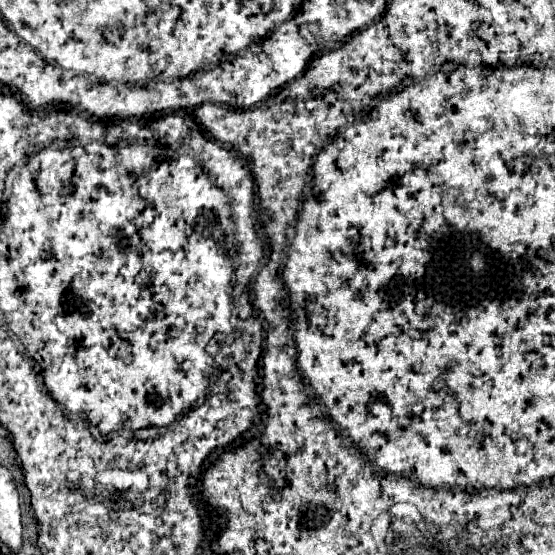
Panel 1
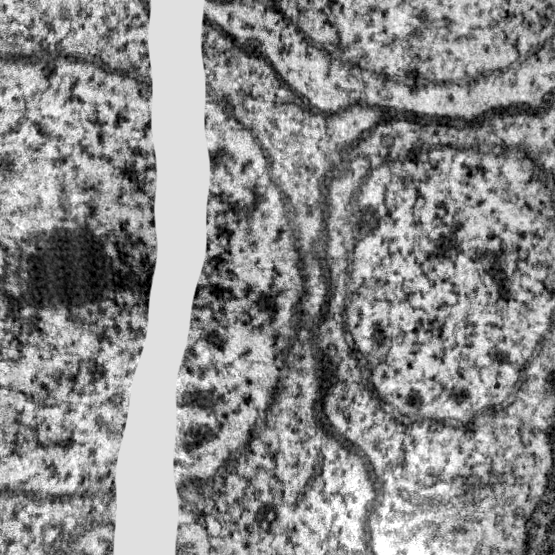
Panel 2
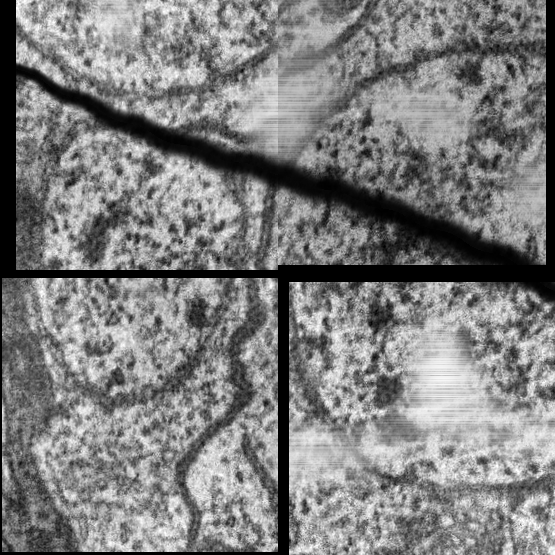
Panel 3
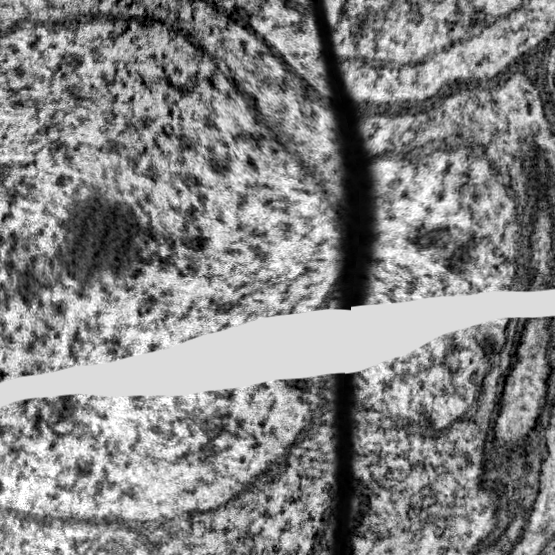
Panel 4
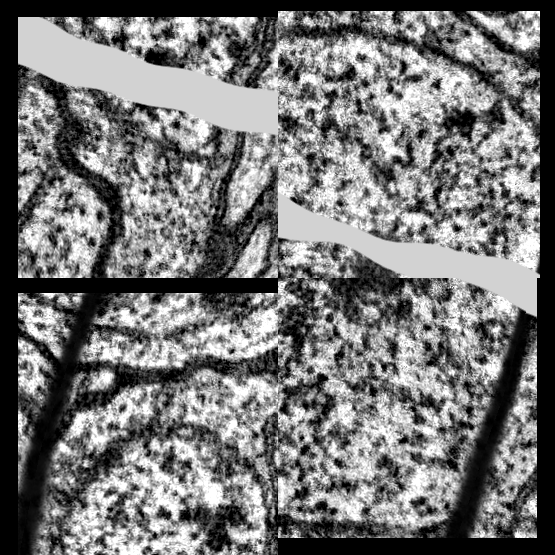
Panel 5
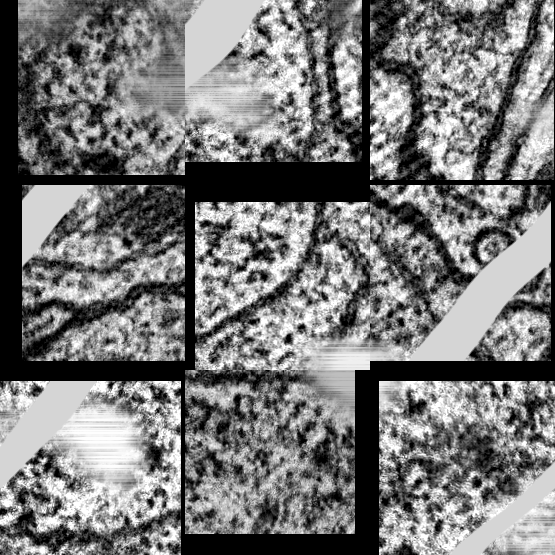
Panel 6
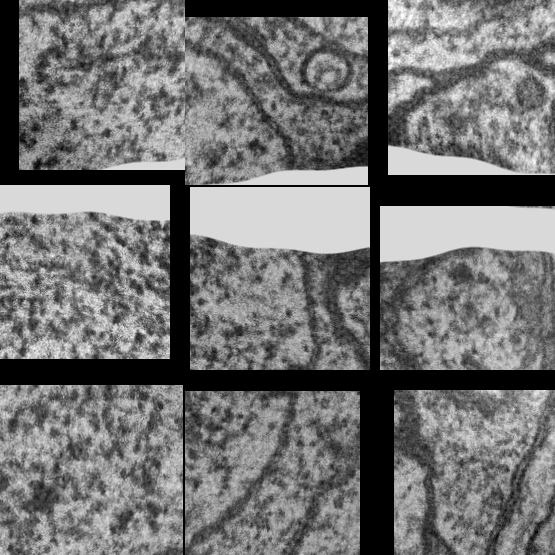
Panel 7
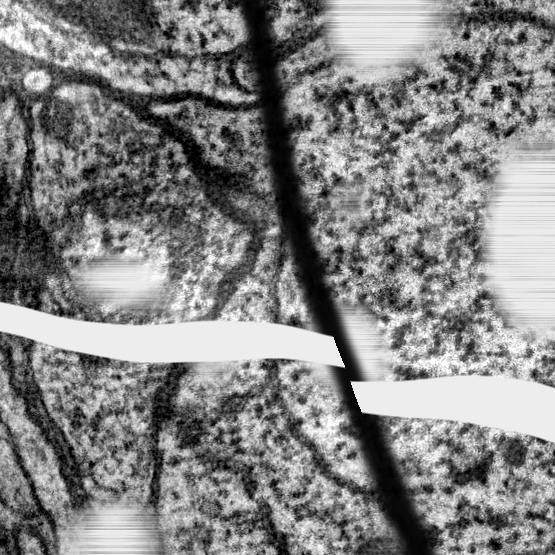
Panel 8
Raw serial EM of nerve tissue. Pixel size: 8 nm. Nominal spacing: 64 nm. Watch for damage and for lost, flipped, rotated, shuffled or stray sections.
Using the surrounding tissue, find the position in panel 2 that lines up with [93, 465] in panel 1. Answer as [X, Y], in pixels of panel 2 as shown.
[478, 465]

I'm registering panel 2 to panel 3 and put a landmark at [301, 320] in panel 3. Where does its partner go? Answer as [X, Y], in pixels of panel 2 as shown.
[291, 334]

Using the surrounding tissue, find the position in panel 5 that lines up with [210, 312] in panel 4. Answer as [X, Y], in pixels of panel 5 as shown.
[462, 352]

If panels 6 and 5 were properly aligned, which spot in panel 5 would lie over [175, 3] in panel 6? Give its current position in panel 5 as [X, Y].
[240, 445]

